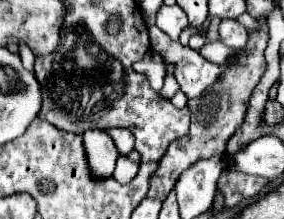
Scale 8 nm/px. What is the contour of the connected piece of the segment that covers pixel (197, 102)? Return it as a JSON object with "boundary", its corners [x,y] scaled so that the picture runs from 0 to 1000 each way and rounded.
{"boundary":[[[908,78],[908,142],[873,142],[873,160],[880,160],[873,169],[880,242],[845,233],[824,251],[824,260],[838,260],[838,279],[852,279],[852,297],[824,297],[824,315],[796,315],[796,352],[782,352],[782,370],[768,370],[768,388],[746,388],[739,406],[725,406],[725,425],[711,425],[711,443],[662,452],[662,498],[676,525],[669,598],[648,626],[599,653],[585,708],[563,726],[556,781],[528,817],[521,900],[549,900],[549,909],[577,918],[585,890],[613,863],[641,781],[655,781],[669,753],[683,753],[704,726],[789,708],[796,644],[852,571],[873,470],[880,470],[880,434],[937,324],[937,279],[930,279],[930,224],[944,205],[937,78]]]}

